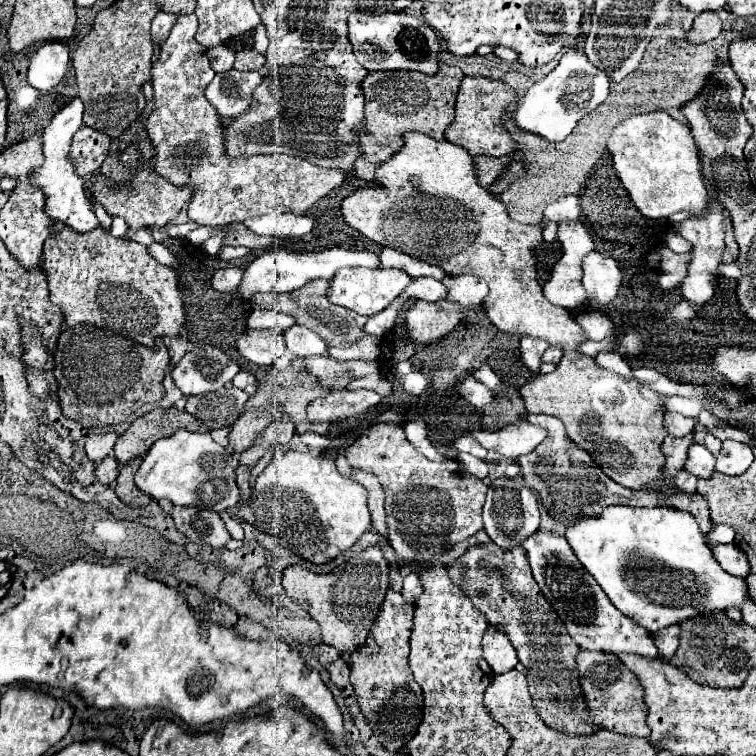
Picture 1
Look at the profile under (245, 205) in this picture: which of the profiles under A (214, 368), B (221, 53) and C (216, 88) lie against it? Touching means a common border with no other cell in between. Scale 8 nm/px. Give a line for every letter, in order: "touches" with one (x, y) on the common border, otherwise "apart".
A: apart
B: touches (209, 62)
C: touches (209, 101)

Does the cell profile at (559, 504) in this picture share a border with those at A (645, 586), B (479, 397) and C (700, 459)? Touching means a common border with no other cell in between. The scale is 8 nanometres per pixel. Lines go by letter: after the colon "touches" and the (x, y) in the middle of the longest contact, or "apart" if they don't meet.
A: touches (612, 505)
B: apart
C: touches (687, 455)

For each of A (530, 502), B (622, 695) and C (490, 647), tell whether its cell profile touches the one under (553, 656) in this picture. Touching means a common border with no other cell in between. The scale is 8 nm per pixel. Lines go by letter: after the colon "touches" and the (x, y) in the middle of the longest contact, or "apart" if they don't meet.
A: touches (504, 547)
B: touches (581, 689)
C: touches (508, 640)

